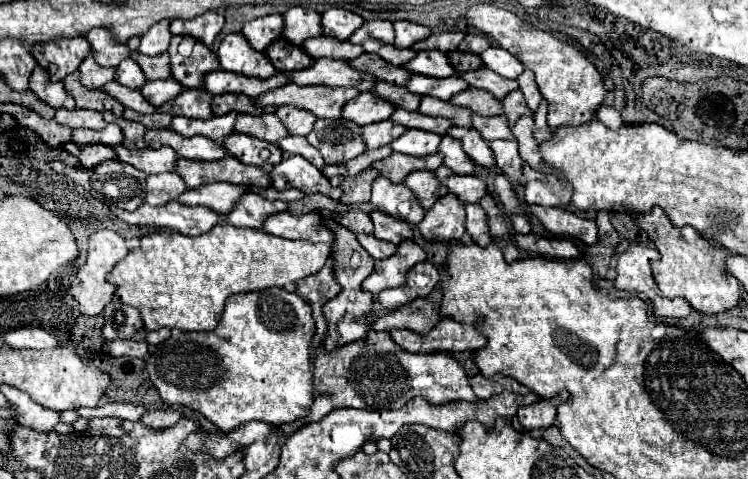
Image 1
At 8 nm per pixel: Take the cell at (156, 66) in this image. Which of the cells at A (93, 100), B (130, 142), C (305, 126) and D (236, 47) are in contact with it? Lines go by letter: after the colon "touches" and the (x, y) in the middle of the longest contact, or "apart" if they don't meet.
A: apart
B: apart
C: apart
D: apart

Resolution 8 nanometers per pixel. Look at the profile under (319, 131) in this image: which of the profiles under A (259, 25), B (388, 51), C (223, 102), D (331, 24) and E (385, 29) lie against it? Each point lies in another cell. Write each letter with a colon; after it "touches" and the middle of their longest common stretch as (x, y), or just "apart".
A: apart
B: apart
C: apart
D: apart
E: apart

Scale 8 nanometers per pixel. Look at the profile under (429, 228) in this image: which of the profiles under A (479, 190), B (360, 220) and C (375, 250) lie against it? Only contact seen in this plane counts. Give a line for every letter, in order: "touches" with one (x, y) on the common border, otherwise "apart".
A: touches (456, 197)
B: apart
C: apart

